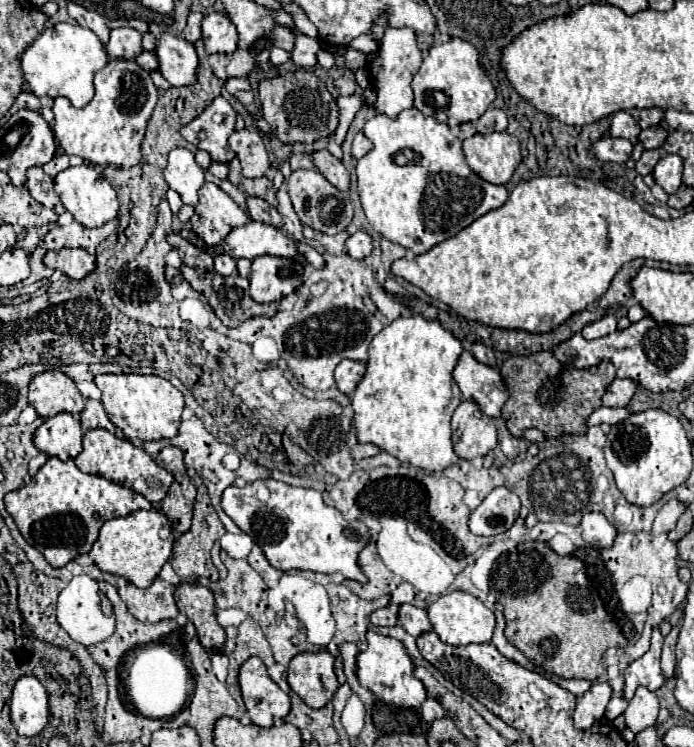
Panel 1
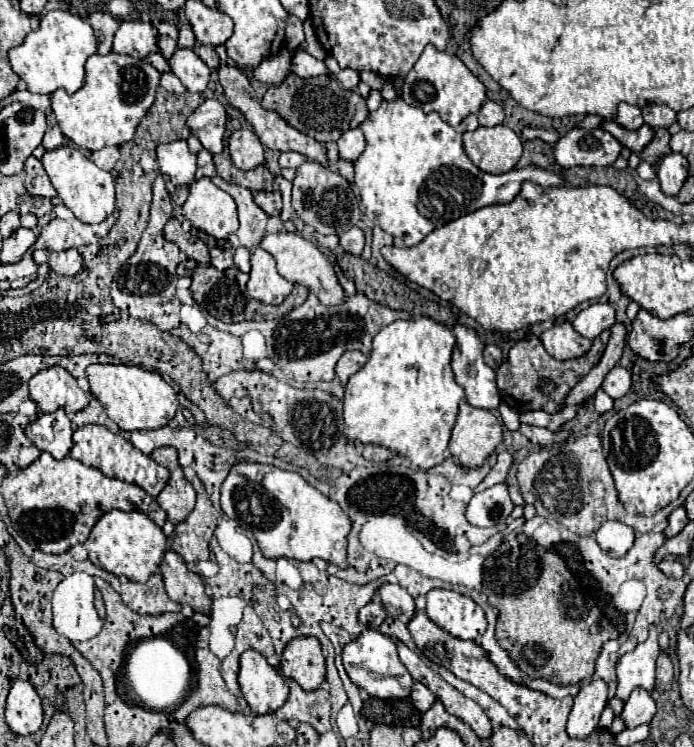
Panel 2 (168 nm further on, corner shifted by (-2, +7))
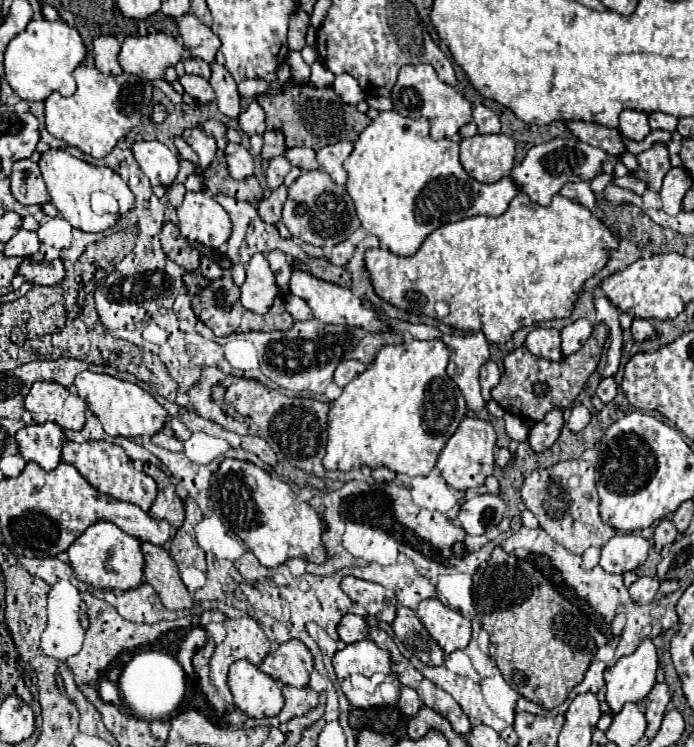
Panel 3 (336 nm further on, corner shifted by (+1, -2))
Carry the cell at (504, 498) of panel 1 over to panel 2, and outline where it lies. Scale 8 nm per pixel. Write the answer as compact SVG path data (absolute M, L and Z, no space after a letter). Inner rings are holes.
M493 485L481 493L475 493L467 505L467 521L475 527L503 525L513 511L513 501L507 487Z

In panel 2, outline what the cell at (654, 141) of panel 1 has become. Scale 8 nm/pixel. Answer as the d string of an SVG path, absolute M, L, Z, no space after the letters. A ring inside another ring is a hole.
M605 121L601 127L605 131L609 131L613 137L617 137L623 147L629 147L635 153L641 153L655 135L655 129L647 127L647 125L639 127L637 131L627 131L625 127L619 127L619 123L615 123L615 121Z

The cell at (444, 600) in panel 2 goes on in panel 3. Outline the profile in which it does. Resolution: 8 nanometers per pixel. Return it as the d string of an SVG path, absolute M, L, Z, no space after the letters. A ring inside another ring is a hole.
M438 598L422 600L416 614L428 630L428 634L440 644L440 648L446 654L468 646L472 634L470 620L444 606Z

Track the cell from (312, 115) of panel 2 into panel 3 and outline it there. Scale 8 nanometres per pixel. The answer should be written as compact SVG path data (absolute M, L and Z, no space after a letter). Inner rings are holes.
M312 84L288 86L278 96L262 96L258 98L260 106L266 110L266 124L270 130L280 130L284 134L286 146L306 146L320 150L328 144L336 144L340 140L356 142L360 132L370 124L370 118L356 108L344 104L340 96L328 88L316 88Z

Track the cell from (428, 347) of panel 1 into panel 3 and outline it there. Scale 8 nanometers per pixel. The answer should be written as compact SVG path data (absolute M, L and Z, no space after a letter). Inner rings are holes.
M410 340L404 344L384 346L370 368L366 368L356 380L344 386L338 400L328 410L328 440L326 456L322 460L326 470L352 470L352 468L378 468L386 466L392 472L408 476L428 476L434 468L440 450L448 442L448 436L456 432L460 420L466 416L466 402L456 382L446 376L448 350L440 340Z

